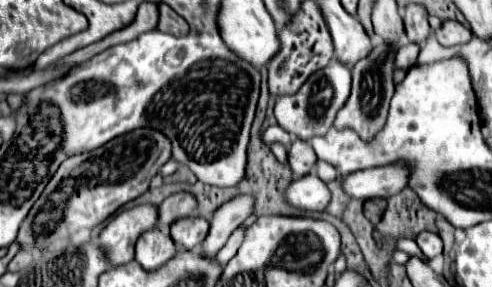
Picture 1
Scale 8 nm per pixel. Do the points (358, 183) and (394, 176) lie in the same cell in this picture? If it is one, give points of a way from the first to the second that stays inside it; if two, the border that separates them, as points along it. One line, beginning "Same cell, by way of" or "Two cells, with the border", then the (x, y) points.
Same cell, by way of (376, 183)

